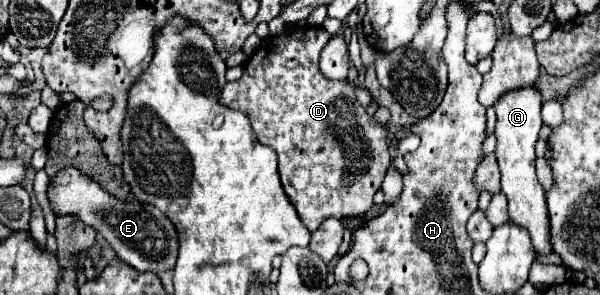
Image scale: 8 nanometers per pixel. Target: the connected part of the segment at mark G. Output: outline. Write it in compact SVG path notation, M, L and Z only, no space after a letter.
M521 87L501 95L495 101L497 123L497 161L501 169L501 191L509 199L509 219L521 227L525 227L533 239L533 247L539 255L549 255L549 215L545 203L545 191L535 175L535 143L539 137L541 121L541 91L537 87Z

